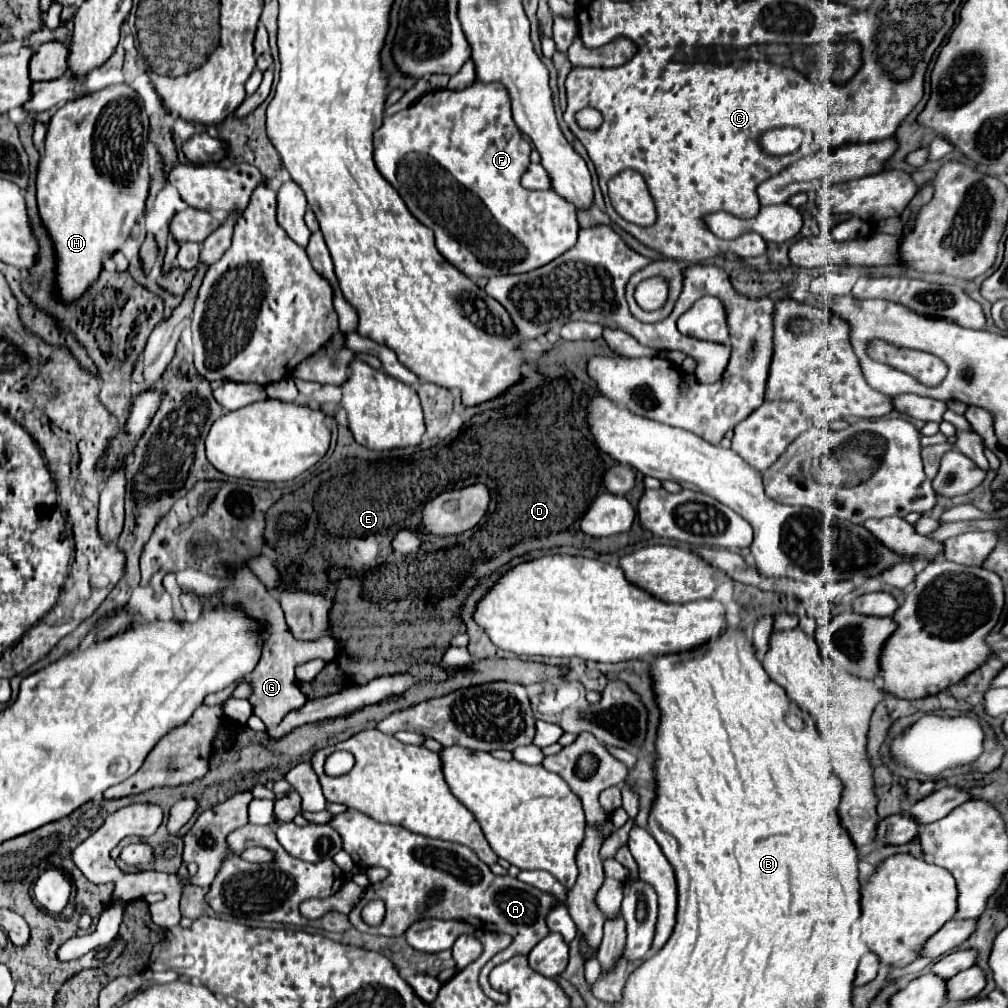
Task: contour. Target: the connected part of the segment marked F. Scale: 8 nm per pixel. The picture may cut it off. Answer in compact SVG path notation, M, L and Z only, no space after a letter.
M475 80L465 90L431 90L431 92L427 92L413 106L399 110L393 116L385 116L383 126L375 132L375 164L377 164L379 172L399 192L399 196L407 204L409 212L421 224L429 226L435 232L435 244L437 244L437 250L443 254L443 258L447 262L451 262L457 270L461 270L465 276L469 276L471 280L477 280L481 276L491 278L491 276L499 276L499 274L523 274L523 272L535 270L539 266L545 266L553 258L561 256L563 252L567 252L577 242L579 220L577 220L575 206L571 206L571 202L567 202L565 198L557 198L557 194L553 194L553 192L527 190L527 188L521 186L521 176L525 174L525 170L531 162L529 154L531 154L531 146L523 138L521 130L517 128L517 124L511 116L511 98L509 98L507 90L503 88L503 84L483 84L479 80Z

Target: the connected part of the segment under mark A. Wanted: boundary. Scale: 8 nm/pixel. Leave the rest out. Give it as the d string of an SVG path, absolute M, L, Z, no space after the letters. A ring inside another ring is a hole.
M357 810L339 814L329 824L335 826L335 830L341 834L343 850L349 852L349 856L355 860L355 864L359 868L383 866L389 870L389 876L385 882L365 888L363 898L349 912L351 926L355 930L367 932L367 934L403 936L405 928L409 928L417 920L445 918L445 920L463 920L481 930L489 928L489 930L505 932L505 934L513 936L513 944L507 950L503 950L501 954L493 956L483 966L481 976L479 976L479 984L481 984L483 992L491 1000L505 1004L507 996L489 986L489 972L497 964L503 964L509 958L513 958L515 954L529 954L529 950L549 934L545 918L547 918L551 906L557 904L557 900L551 894L537 890L535 886L519 882L517 878L495 876L489 870L489 866L485 862L481 862L477 858L477 854L471 852L463 844L427 838L421 834L413 834L401 826L393 826L393 824L379 824L373 818L369 818L367 814L357 812ZM432 892L433 894L441 892L441 896L435 904L427 904ZM377 898L385 902L387 914L385 914L385 920L381 926L371 928L361 920L361 910L369 900L377 900Z

